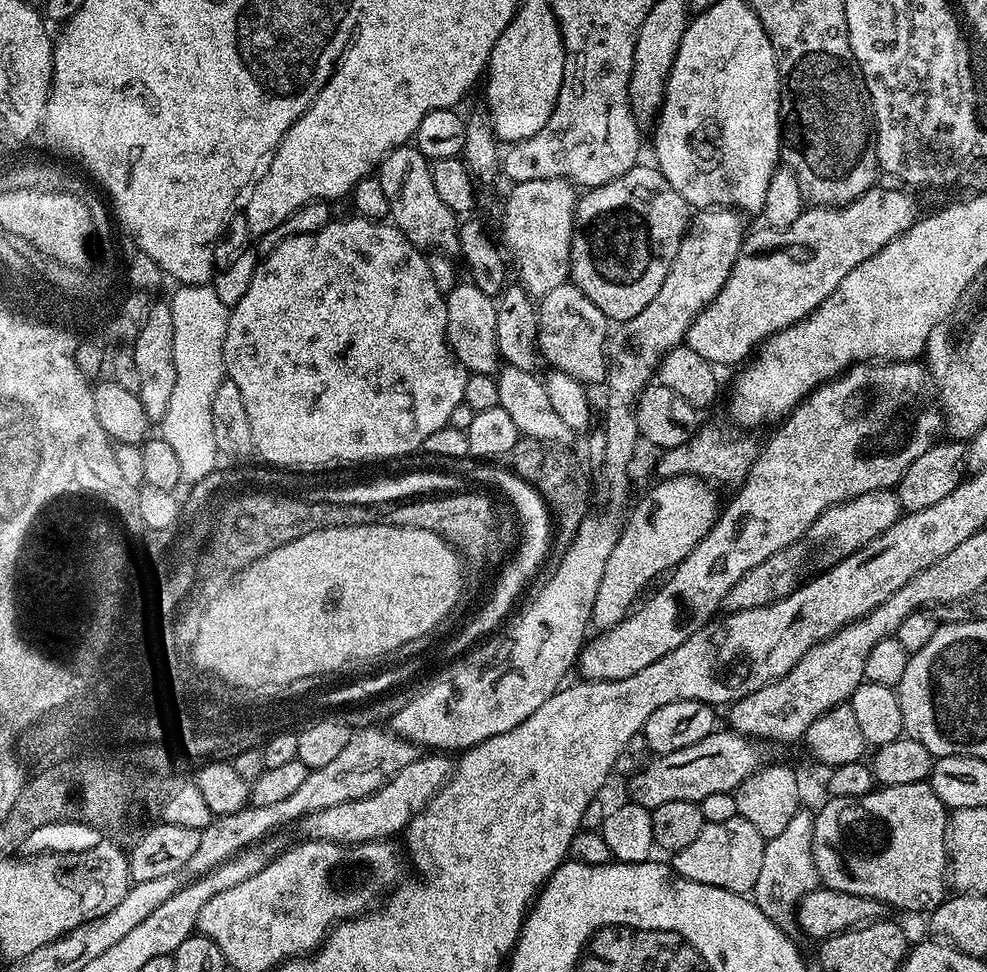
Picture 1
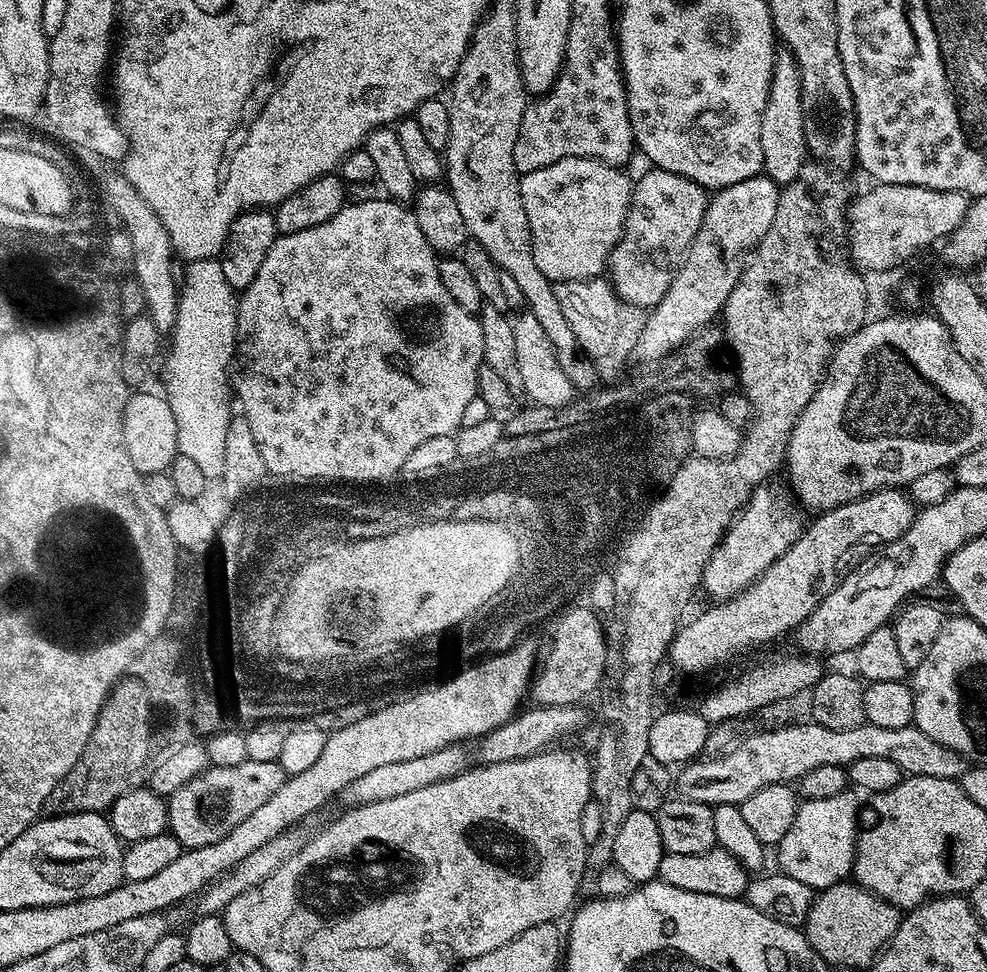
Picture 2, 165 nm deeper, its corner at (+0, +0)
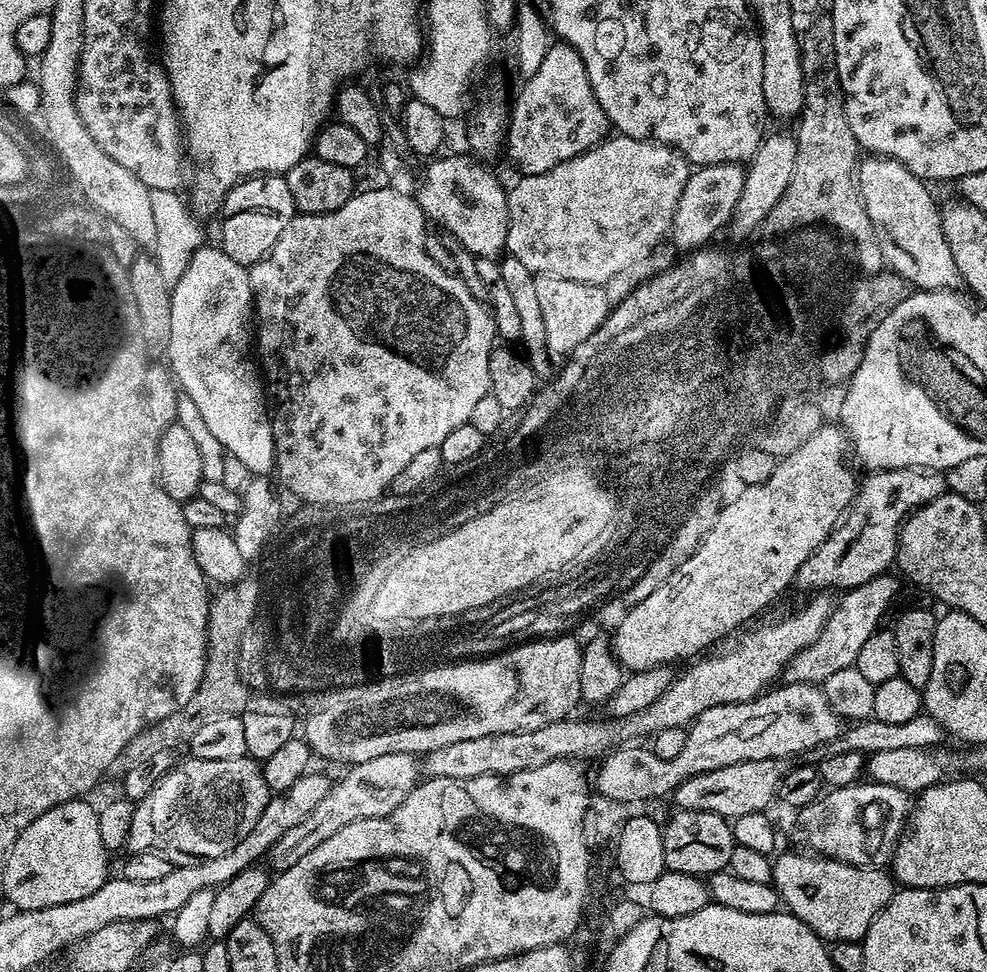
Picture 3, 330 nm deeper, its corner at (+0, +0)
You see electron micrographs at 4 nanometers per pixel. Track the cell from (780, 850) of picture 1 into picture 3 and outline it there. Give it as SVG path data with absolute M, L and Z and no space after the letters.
M857 782L845 788L834 788L825 791L814 802L795 813L796 840L801 849L809 853L826 856L829 860L841 860L847 864L857 864L863 868L884 866L891 861L892 851L900 841L910 815L909 793L898 790L894 786Z

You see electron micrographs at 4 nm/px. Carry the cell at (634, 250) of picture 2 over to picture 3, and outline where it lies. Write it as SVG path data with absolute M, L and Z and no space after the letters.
M705 164L697 167L689 175L682 190L682 198L672 219L670 240L678 247L686 248L684 250L699 249L711 241L708 239L719 228L727 229L734 214L734 206L742 196L745 171L744 164Z

